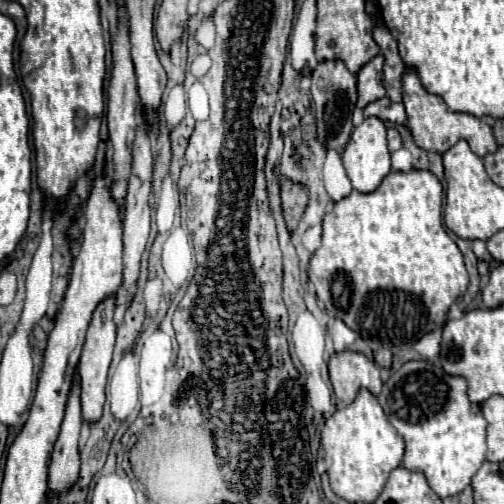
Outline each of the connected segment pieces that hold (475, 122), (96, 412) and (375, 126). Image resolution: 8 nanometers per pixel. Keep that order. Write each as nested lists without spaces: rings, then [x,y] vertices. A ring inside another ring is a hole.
[[[405,67],[403,71],[403,79],[401,79],[401,95],[403,95],[403,105],[405,105],[405,113],[407,113],[407,127],[413,133],[415,143],[425,149],[425,151],[435,151],[435,153],[445,153],[447,149],[451,149],[459,139],[465,139],[471,147],[471,151],[479,157],[485,157],[487,153],[497,149],[497,141],[493,137],[493,131],[487,123],[479,121],[475,115],[469,113],[453,113],[447,109],[447,105],[443,103],[443,99],[439,99],[439,95],[427,93],[425,87],[419,81],[419,75],[415,69]]]
[[[115,295],[105,297],[93,317],[91,317],[91,325],[87,329],[87,339],[79,357],[79,375],[81,375],[81,407],[83,407],[83,419],[85,421],[97,421],[103,413],[103,403],[105,403],[105,381],[107,381],[107,371],[109,371],[109,363],[111,363],[111,355],[113,355],[113,347],[115,347],[115,333],[117,333],[117,325],[113,321],[115,315]]]
[[[367,117],[361,125],[353,129],[351,139],[343,153],[343,165],[347,169],[347,177],[353,183],[353,189],[361,193],[371,193],[379,187],[383,177],[391,171],[391,153],[387,149],[387,129],[379,117]]]

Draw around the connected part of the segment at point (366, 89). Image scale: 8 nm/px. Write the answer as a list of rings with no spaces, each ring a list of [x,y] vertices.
[[[379,53],[377,57],[373,57],[367,65],[361,67],[361,71],[357,73],[357,107],[363,109],[365,105],[383,99],[385,97],[385,87],[383,87],[383,55]]]

